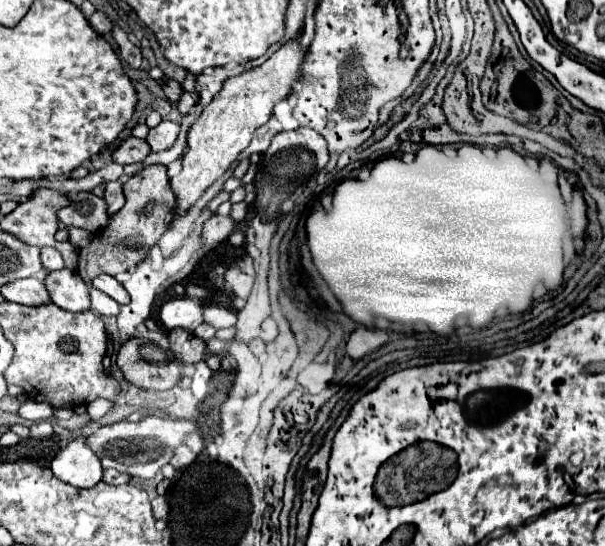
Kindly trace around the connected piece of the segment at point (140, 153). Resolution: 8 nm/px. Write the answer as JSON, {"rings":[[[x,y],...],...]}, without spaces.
{"rings":[[[129,137],[121,143],[121,147],[113,153],[113,159],[117,163],[137,163],[143,161],[147,155],[151,153],[151,147],[145,139],[137,139],[137,137]]]}

